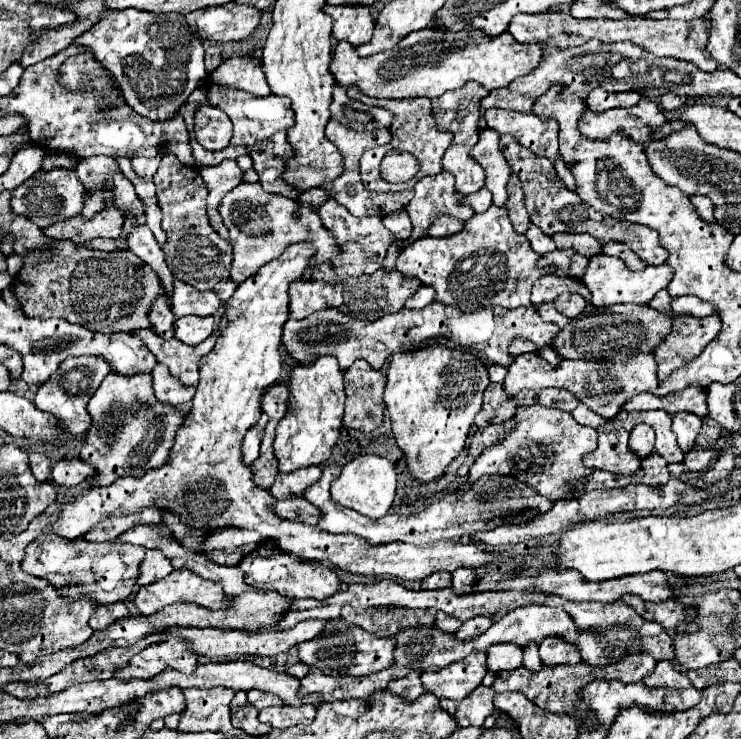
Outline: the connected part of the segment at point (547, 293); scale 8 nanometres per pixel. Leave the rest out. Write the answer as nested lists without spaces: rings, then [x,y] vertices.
[[[545,275],[541,277],[539,281],[535,281],[533,285],[533,297],[531,301],[533,303],[547,303],[551,299],[555,299],[559,293],[563,291],[573,291],[573,293],[579,293],[581,297],[585,297],[589,301],[589,289],[585,285],[581,285],[577,279],[571,279],[571,277],[551,277],[551,275]]]

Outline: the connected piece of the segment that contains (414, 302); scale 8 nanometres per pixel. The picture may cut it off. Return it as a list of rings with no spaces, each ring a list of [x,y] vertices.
[[[421,287],[407,303],[405,303],[405,307],[411,307],[411,309],[421,309],[421,307],[425,307],[425,305],[429,305],[429,303],[433,303],[433,297],[435,297],[435,291],[433,291],[433,287]]]

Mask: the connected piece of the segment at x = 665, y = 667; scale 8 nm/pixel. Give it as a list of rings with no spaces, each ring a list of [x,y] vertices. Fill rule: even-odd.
[[[659,661],[655,667],[655,673],[647,677],[647,687],[671,687],[671,689],[687,689],[691,687],[691,681],[685,673],[677,671],[671,661]]]

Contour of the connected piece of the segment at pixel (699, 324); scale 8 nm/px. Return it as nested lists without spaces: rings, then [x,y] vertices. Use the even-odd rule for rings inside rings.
[[[673,315],[673,327],[671,333],[667,335],[667,339],[663,341],[663,345],[655,347],[653,355],[657,361],[657,377],[665,379],[669,377],[677,367],[689,363],[691,359],[695,359],[697,355],[701,355],[701,351],[707,347],[707,343],[711,343],[711,339],[715,339],[715,335],[721,329],[721,319],[717,315],[711,317],[693,317],[693,315]]]

